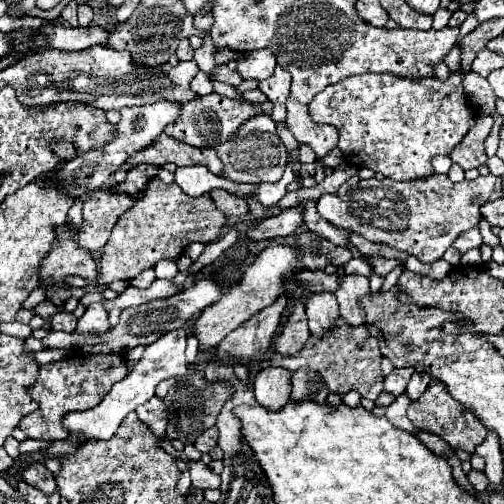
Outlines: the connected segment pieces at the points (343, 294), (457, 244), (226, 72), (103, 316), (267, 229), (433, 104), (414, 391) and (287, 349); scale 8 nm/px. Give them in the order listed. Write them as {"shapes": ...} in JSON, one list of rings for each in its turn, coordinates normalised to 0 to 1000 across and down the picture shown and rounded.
{"shapes":[[[[681,532],[669,536],[677,548],[677,563],[665,579],[677,627],[688,635],[696,651],[708,651],[724,643],[724,623],[716,619],[712,595],[732,579],[732,552],[724,548],[685,548]]],[[[935,452],[935,456],[927,456],[927,460],[919,460],[903,480],[899,480],[899,492],[907,492],[907,500],[927,500],[927,496],[935,496],[935,492],[950,492],[958,484],[958,476],[954,476],[954,464],[950,464],[950,456],[946,452]]],[[[446,127],[427,135],[423,155],[427,155],[427,159],[438,159],[438,163],[446,163],[446,167],[458,167],[458,171],[474,171],[474,167],[482,163],[482,159],[478,159],[478,151],[474,151],[474,143],[466,143],[466,139],[450,135]]],[[[181,603],[165,631],[157,631],[153,639],[153,663],[177,663],[177,667],[196,667],[196,663],[208,663],[220,655],[220,643],[216,643],[216,623],[212,615],[204,611],[204,603]]],[[[601,409],[569,413],[546,429],[518,437],[510,448],[490,456],[494,476],[534,476],[550,468],[573,468],[601,444]]],[[[780,147],[692,151],[633,183],[613,206],[613,226],[625,242],[657,246],[673,258],[669,290],[700,329],[736,333],[740,341],[756,341],[764,353],[780,357],[851,353],[859,345],[855,317],[863,310],[887,310],[938,254],[946,234],[938,210],[927,202],[911,147],[895,147],[883,163],[867,155],[812,159]]],[[[819,746],[815,758],[812,758],[812,766],[808,766],[812,790],[815,790],[815,794],[827,794],[827,790],[843,778],[851,754],[855,754],[855,746]]],[[[589,595],[577,619],[585,619],[585,627],[569,631],[562,659],[546,675],[546,694],[554,694],[562,706],[585,706],[585,698],[597,698],[597,690],[609,683],[617,667],[609,651],[609,627],[605,627],[601,599]]]]}

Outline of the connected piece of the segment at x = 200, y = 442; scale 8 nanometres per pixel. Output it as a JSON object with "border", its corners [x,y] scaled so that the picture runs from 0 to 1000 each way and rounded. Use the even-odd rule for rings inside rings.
{"border":[[[415,849],[407,853],[391,873],[387,873],[387,885],[395,897],[415,897],[427,881],[431,881],[431,849]]]}

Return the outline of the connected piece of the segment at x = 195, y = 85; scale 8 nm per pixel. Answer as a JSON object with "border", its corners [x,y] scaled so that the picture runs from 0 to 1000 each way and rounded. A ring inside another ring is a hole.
{"border":[[[395,143],[395,147],[383,155],[379,175],[383,175],[395,190],[407,190],[407,187],[419,187],[419,183],[423,183],[423,171],[419,171],[415,155],[411,155],[403,143]]]}

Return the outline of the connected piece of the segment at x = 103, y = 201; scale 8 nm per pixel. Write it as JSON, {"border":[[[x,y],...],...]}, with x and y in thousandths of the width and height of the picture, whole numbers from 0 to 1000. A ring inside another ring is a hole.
{"border":[[[192,377],[192,389],[169,397],[165,409],[165,448],[157,460],[157,488],[192,500],[200,496],[216,464],[236,437],[236,429],[268,405],[268,393],[256,385],[236,385],[216,377]]]}

